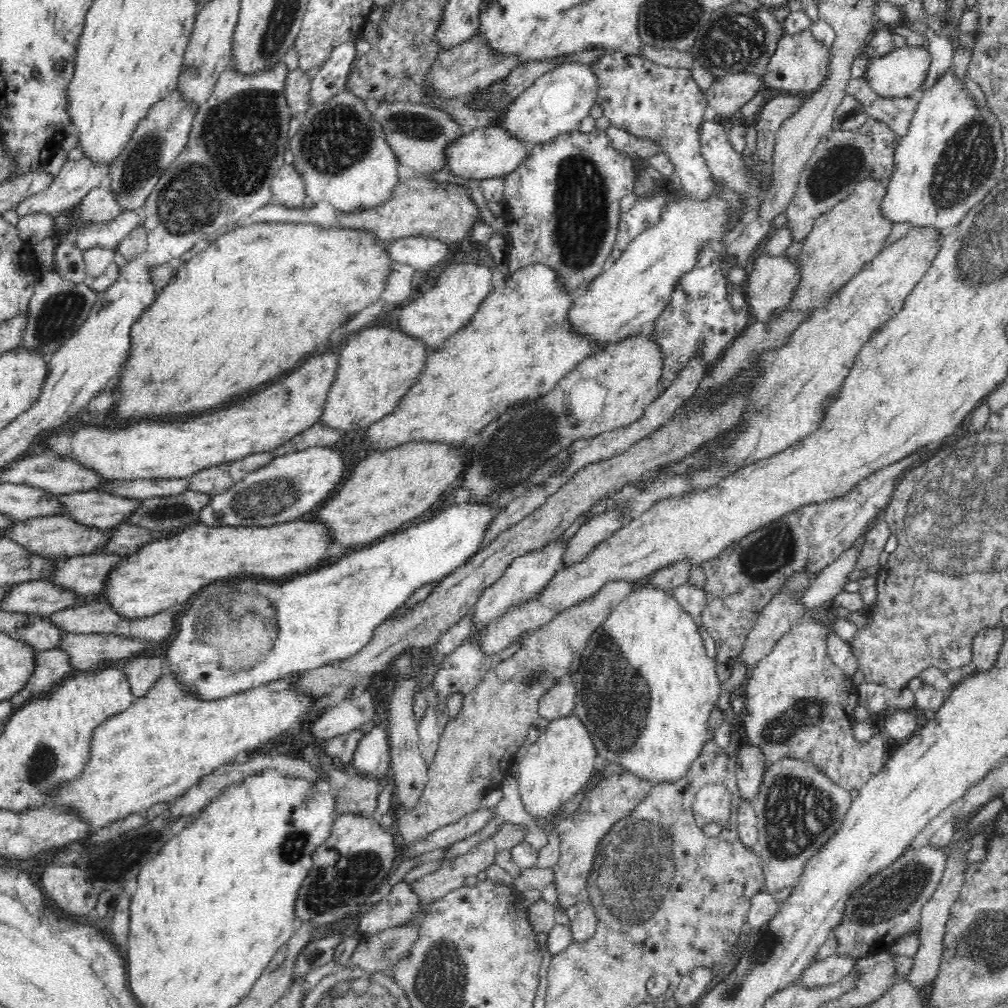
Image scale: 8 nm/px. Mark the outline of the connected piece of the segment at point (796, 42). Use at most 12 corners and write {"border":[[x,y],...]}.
{"border":[[809,27],[784,34],[762,76],[808,98],[831,79],[831,49]]}

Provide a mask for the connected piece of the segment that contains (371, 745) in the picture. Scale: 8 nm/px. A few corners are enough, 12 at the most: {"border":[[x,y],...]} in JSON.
{"border":[[388,731],[358,738],[349,765],[380,780],[389,772]]}

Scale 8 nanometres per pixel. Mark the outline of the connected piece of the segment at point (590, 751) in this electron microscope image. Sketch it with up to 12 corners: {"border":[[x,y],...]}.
{"border":[[575,714],[549,721],[514,770],[548,820],[578,794],[596,749]]}

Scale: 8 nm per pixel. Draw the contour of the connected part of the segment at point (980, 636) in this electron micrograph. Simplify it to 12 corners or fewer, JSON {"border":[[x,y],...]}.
{"border":[[986,625],[969,641],[971,662],[992,668],[1006,638],[1006,627]]}

